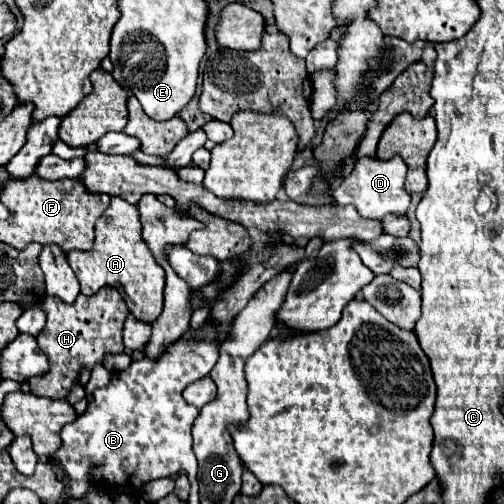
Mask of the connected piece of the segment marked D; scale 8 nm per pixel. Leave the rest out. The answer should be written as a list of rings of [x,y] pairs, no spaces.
[[[394,156],[392,160],[376,160],[376,158],[360,158],[354,166],[352,174],[340,182],[340,186],[332,192],[336,204],[352,204],[362,218],[382,220],[386,214],[406,214],[410,206],[410,194],[404,190],[406,164],[402,158]]]

